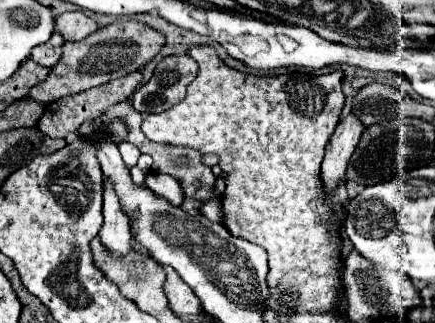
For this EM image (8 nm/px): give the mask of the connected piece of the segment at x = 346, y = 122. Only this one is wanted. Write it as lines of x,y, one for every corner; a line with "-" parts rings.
349,113
339,121
335,133
331,135
325,147
325,159
321,165
321,177
327,191
333,191
339,183
345,181
345,169
347,169
349,157
353,155
363,131
365,131
365,125
355,113

